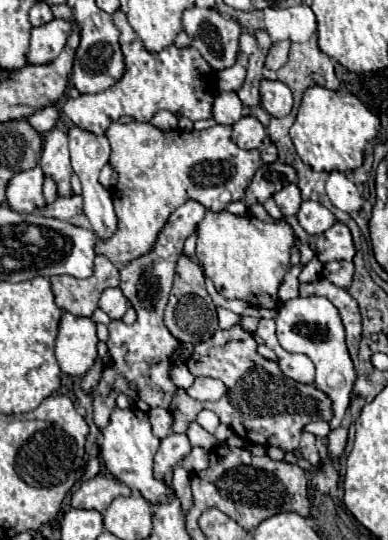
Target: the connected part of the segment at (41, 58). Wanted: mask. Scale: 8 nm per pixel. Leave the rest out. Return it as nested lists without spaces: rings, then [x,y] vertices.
[[[52,19],[42,27],[34,27],[30,35],[28,63],[44,65],[54,61],[60,55],[62,47],[66,45],[70,33],[72,33],[72,21],[68,19]]]

